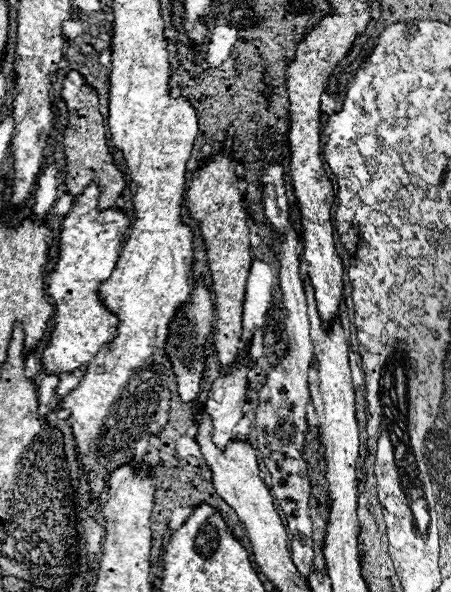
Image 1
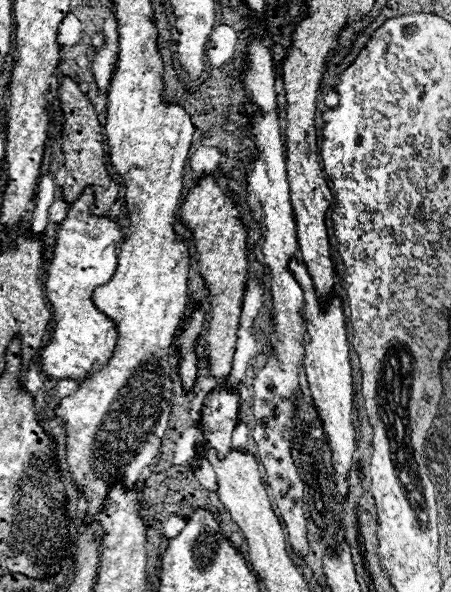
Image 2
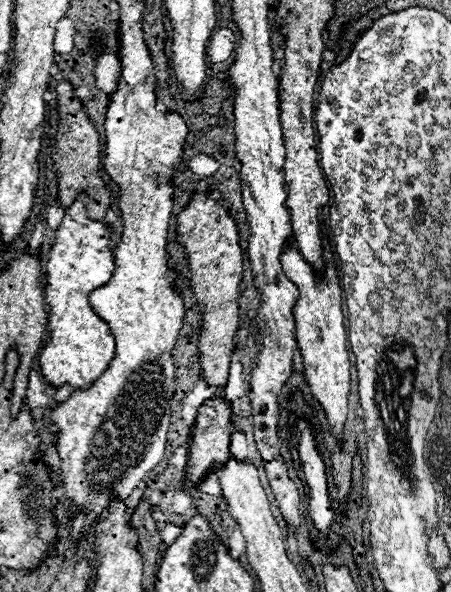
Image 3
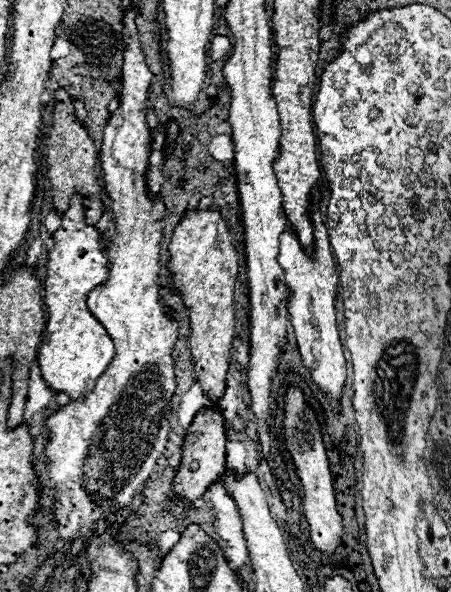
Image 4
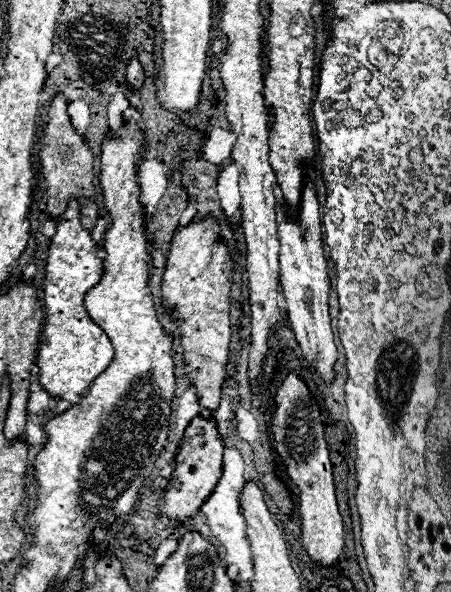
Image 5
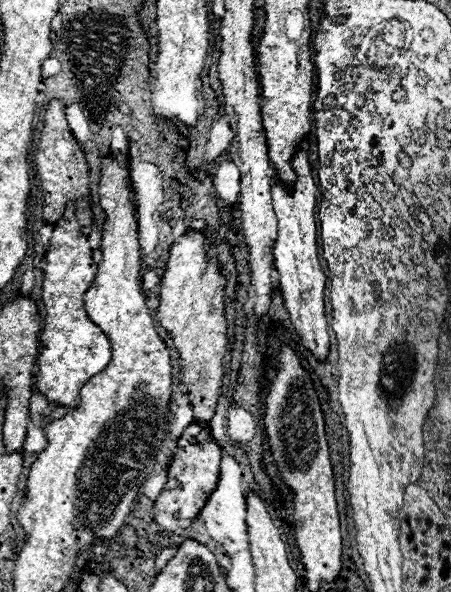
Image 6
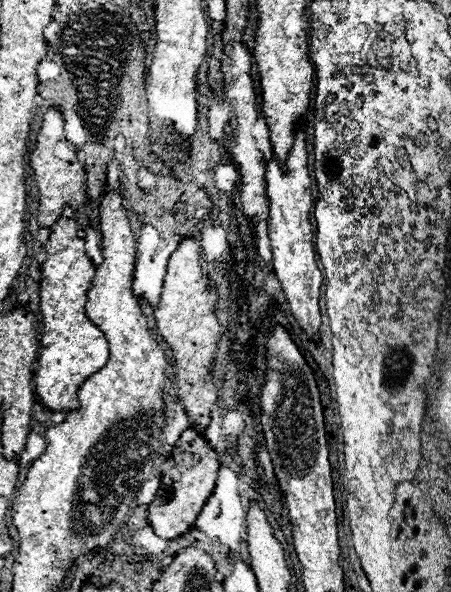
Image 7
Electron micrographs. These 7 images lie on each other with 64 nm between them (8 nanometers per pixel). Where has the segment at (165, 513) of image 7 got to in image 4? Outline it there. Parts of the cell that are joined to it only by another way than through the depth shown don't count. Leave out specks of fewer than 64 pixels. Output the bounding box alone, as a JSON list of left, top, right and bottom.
[174,406,226,504]

